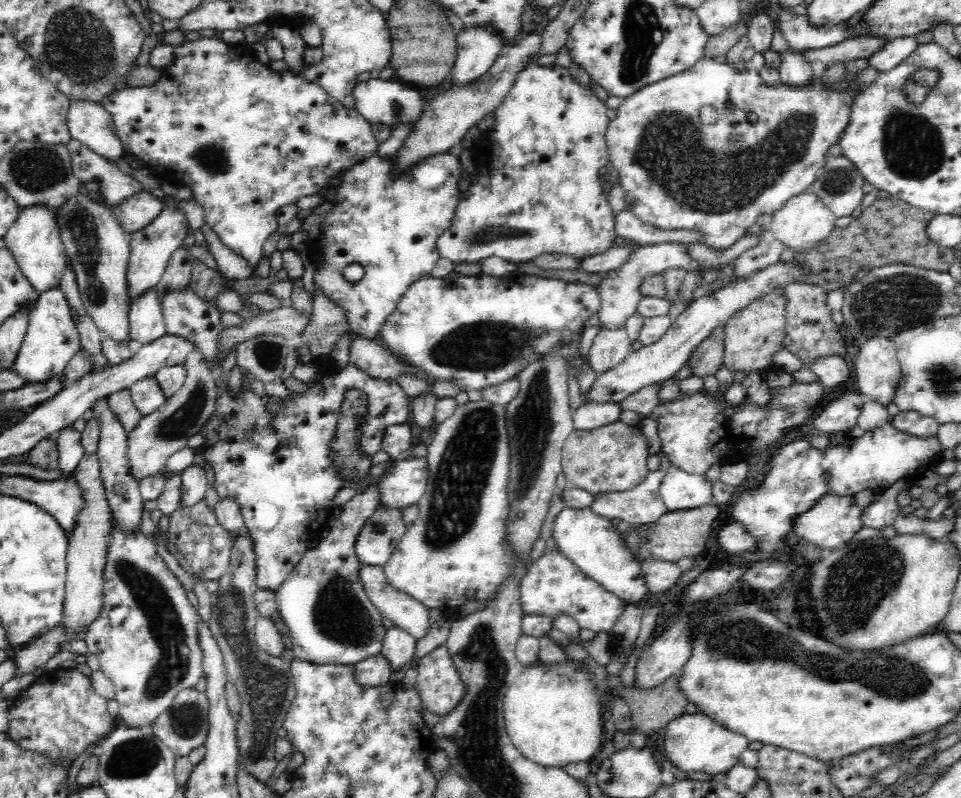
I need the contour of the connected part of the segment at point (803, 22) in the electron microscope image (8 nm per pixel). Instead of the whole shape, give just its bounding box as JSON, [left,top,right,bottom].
[777,9,853,51]

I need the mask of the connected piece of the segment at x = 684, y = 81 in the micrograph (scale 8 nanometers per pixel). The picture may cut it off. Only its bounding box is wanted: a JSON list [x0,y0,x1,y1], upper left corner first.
[606,57,856,250]

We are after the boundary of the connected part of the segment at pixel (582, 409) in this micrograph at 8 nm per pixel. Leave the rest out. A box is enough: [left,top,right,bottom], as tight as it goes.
[573,403,620,429]

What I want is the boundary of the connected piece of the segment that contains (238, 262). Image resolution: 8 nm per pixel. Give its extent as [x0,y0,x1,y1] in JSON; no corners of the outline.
[200,222,256,280]

